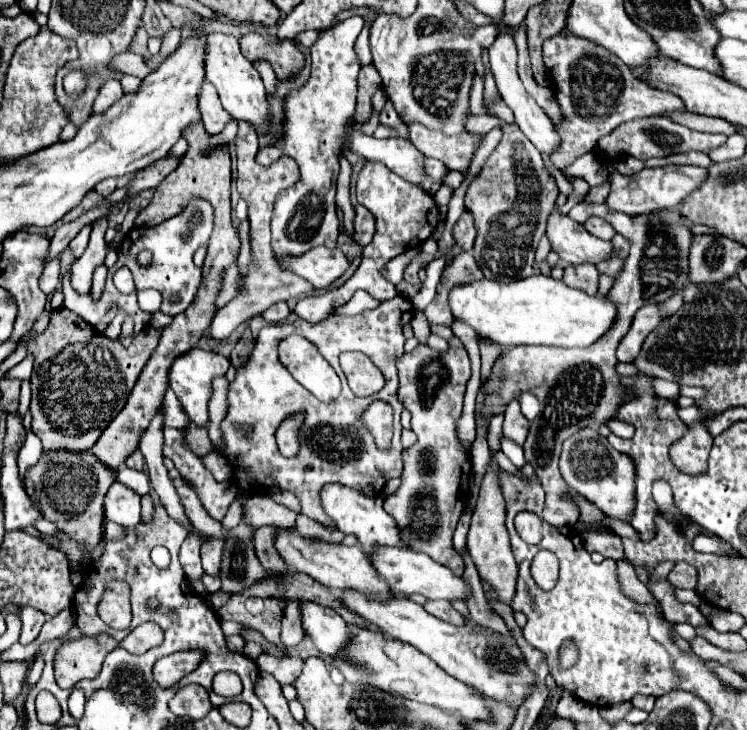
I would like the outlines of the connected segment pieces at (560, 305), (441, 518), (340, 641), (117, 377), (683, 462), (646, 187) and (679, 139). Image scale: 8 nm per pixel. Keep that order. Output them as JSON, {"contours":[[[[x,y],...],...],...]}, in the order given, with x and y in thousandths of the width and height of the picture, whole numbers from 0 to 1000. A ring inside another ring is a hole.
{"contours":[[[[715,375],[701,384],[691,384],[683,389],[667,384],[637,384],[624,392],[610,392],[602,400],[602,422],[608,436],[621,438],[629,444],[640,460],[653,463],[659,468],[672,471],[675,477],[696,474],[696,471],[726,471],[726,474],[750,474],[750,477],[771,477],[771,474],[790,474],[798,468],[814,449],[819,449],[825,438],[825,419],[811,411],[811,405],[787,405],[779,397],[760,395],[752,384],[742,384],[739,378]]],[[[560,474],[554,482],[541,485],[533,496],[533,515],[535,515],[535,534],[533,542],[544,562],[552,567],[552,589],[560,595],[560,605],[541,619],[541,647],[538,647],[538,666],[530,671],[530,677],[519,679],[514,685],[514,699],[533,715],[533,723],[538,729],[538,740],[557,756],[568,756],[584,770],[600,775],[610,789],[618,789],[621,784],[621,767],[613,756],[605,751],[605,732],[616,712],[616,704],[624,693],[624,677],[627,677],[627,652],[629,652],[629,627],[627,619],[616,611],[610,600],[610,575],[618,564],[618,548],[624,537],[624,526],[632,515],[629,490],[624,477],[600,477],[597,482],[586,482],[576,474]]],[[[404,825],[402,838],[410,871],[434,899],[450,899],[471,871],[471,860],[444,833],[420,825]]],[[[80,422],[70,427],[64,449],[48,460],[40,463],[35,460],[29,468],[37,471],[37,482],[46,485],[46,510],[43,510],[43,551],[40,551],[40,564],[43,564],[43,592],[56,603],[59,616],[118,616],[126,611],[126,605],[134,600],[137,589],[153,575],[153,570],[166,559],[171,540],[177,537],[193,499],[198,496],[201,485],[212,474],[217,452],[209,449],[193,449],[187,458],[179,460],[177,471],[166,477],[161,468],[145,466],[139,458],[129,455],[126,447],[112,441],[107,433],[99,427]]],[[[942,578],[924,581],[916,600],[900,611],[897,627],[913,647],[942,647],[953,603],[956,597],[948,592],[948,584]]],[[[814,226],[819,259],[811,274],[814,285],[830,288],[841,296],[857,296],[857,293],[873,293],[889,285],[908,285],[908,279],[929,263],[942,247],[945,247],[945,230],[934,227],[886,227],[886,230],[862,230],[859,236],[849,241],[835,241],[821,227]]],[[[873,159],[873,162],[846,164],[841,170],[830,170],[830,175],[825,175],[819,184],[809,186],[801,195],[801,203],[803,203],[803,208],[811,211],[814,219],[825,219],[827,214],[849,214],[857,219],[867,219],[873,214],[897,214],[897,211],[918,208],[918,205],[950,208],[969,195],[972,195],[969,184],[940,184],[940,181],[929,181],[918,173],[905,170],[892,159]]]]}

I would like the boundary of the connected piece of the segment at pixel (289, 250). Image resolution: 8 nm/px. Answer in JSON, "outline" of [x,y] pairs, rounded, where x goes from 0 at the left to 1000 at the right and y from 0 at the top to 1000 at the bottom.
{"outline":[[[466,25],[458,33],[450,33],[447,38],[431,44],[428,55],[423,55],[415,66],[418,71],[418,104],[410,112],[410,118],[404,123],[399,123],[396,129],[388,129],[383,134],[383,167],[380,167],[380,182],[375,189],[367,189],[367,197],[345,205],[343,222],[352,227],[360,227],[367,223],[378,211],[388,214],[396,219],[399,230],[402,230],[402,247],[372,266],[369,271],[369,282],[367,282],[367,296],[364,296],[364,342],[369,348],[369,353],[383,353],[383,351],[402,351],[407,345],[412,345],[420,337],[436,337],[436,340],[447,340],[450,337],[450,326],[452,326],[452,296],[450,296],[450,241],[455,233],[452,225],[452,208],[461,205],[461,200],[469,200],[471,208],[482,211],[482,214],[517,214],[519,222],[530,225],[535,216],[535,227],[538,227],[538,216],[541,216],[541,203],[535,211],[535,203],[501,203],[501,189],[487,186],[485,181],[469,175],[469,164],[474,159],[474,148],[477,148],[477,126],[479,126],[479,99],[482,99],[482,82],[474,71],[474,58],[479,52],[479,47],[487,38],[487,27],[485,25]]]}

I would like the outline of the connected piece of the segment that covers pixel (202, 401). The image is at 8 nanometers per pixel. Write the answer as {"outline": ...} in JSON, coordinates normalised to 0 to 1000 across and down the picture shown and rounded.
{"outline":[[[257,477],[252,485],[233,493],[233,499],[228,504],[228,532],[236,537],[252,573],[262,584],[278,581],[278,548],[284,542],[284,521],[289,515],[300,515],[305,510],[305,504],[308,504],[305,490],[300,490],[297,485],[289,485],[289,482],[268,479],[268,477]]]}

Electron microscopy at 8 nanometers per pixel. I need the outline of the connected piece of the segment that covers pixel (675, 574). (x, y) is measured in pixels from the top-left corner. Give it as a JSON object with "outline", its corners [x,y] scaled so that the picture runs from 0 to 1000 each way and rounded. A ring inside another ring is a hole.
{"outline":[[[905,773],[902,781],[894,786],[894,795],[905,805],[932,805],[932,784],[924,773]]]}

